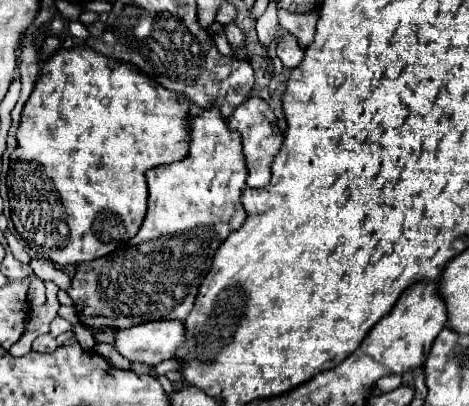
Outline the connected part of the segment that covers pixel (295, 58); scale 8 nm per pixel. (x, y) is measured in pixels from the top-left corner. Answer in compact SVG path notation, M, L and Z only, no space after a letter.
M283 34L277 40L277 56L281 58L285 68L295 68L303 60L303 46L297 42L293 34Z

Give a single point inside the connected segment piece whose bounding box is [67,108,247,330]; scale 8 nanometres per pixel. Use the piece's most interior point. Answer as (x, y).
(193, 205)

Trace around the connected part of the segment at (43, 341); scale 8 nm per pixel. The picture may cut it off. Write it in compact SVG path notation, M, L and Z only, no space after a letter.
M39 336L35 342L33 342L33 350L35 352L53 352L57 348L57 342L53 336Z

